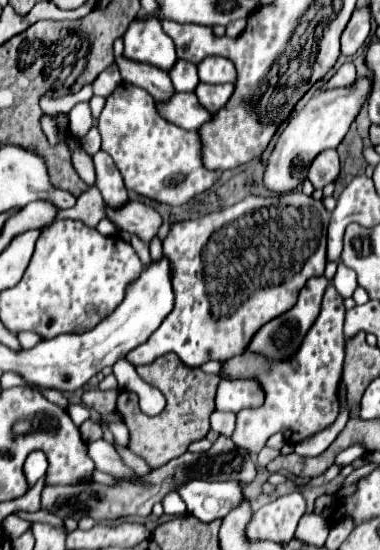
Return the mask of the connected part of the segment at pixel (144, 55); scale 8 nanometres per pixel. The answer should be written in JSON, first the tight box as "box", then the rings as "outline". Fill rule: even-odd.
{"box":[123,18,177,72],"outline":[[[155,18],[133,20],[123,36],[123,42],[123,56],[127,60],[151,64],[165,72],[169,72],[177,62],[173,40],[163,32],[161,24]]]}

